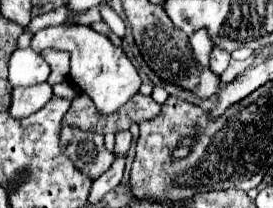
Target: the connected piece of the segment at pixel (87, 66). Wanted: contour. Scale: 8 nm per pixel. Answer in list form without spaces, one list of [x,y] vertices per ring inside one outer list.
[[[86,25],[44,27],[32,37],[30,47],[36,52],[42,52],[49,47],[55,49],[55,44],[58,49],[70,53],[70,79],[78,89],[92,95],[92,101],[102,117],[114,115],[122,105],[126,105],[138,93],[142,79],[136,67],[126,57],[122,47],[114,47],[106,35],[98,35],[92,27]]]

